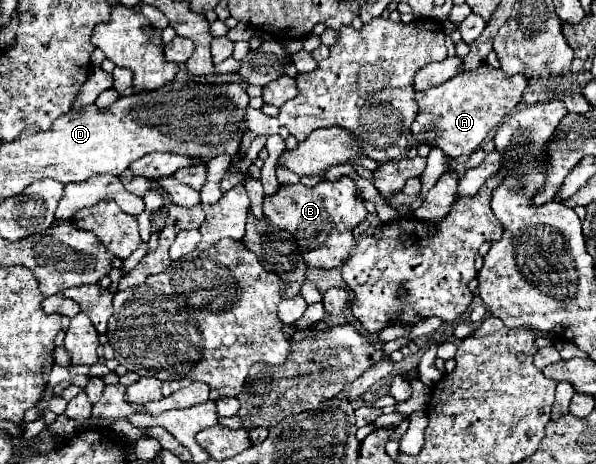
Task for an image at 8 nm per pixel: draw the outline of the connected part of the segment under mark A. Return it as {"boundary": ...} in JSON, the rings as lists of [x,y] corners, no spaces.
{"boundary":[[[482,64],[476,70],[458,74],[456,78],[422,90],[416,94],[416,102],[420,112],[412,122],[412,134],[418,142],[438,146],[450,158],[470,156],[476,152],[482,142],[486,142],[488,134],[498,128],[504,116],[508,116],[518,104],[520,96],[526,88],[524,76],[508,78],[500,68],[492,68],[490,64]]]}

